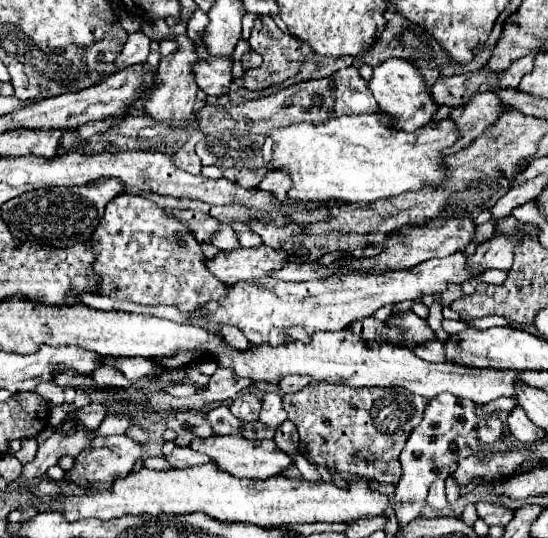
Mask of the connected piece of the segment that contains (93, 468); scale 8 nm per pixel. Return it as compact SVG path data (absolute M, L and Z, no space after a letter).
M112 435L112 437L98 437L96 443L92 443L88 449L82 451L82 455L76 457L74 467L66 473L66 479L76 485L96 485L96 487L110 487L114 477L126 477L134 463L142 457L142 445L132 441L128 435Z

